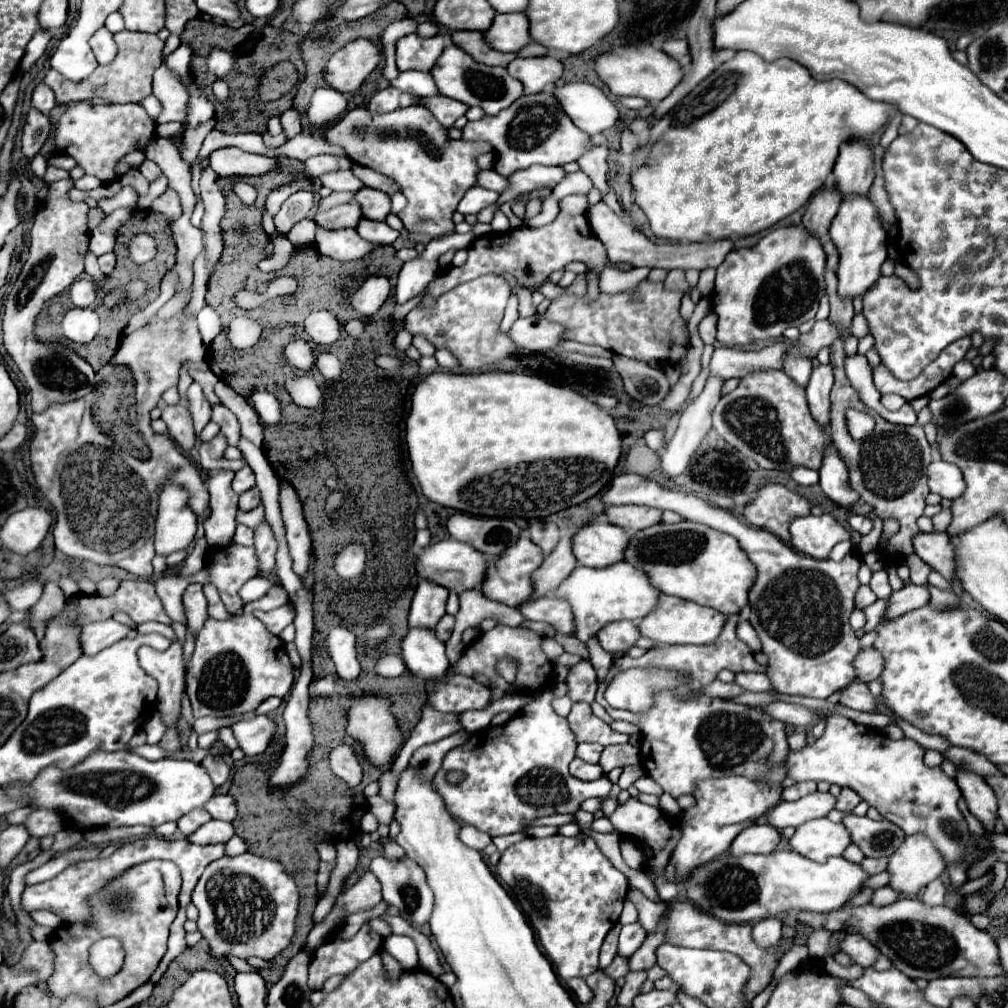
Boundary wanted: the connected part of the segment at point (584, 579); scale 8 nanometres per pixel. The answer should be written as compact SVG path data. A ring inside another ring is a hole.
M620 561L604 569L578 565L570 573L570 577L556 589L556 595L566 599L572 605L572 613L578 621L576 637L582 643L586 643L590 635L596 635L600 627L604 627L610 621L624 621L624 619L638 621L646 617L646 613L656 609L662 593L650 585L650 577L644 569L638 569L626 561Z

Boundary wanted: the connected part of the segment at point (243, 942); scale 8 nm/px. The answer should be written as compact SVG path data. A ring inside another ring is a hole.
M242 853L212 861L192 893L192 903L198 907L196 925L208 941L212 957L274 959L290 945L296 931L300 893L294 877L280 861Z

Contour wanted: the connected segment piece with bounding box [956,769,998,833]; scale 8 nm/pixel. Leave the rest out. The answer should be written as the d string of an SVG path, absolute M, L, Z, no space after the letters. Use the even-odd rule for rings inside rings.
M958 771L956 783L968 803L970 813L982 823L986 833L994 833L994 825L998 819L998 809L996 809L996 797L990 785L982 777L970 771Z

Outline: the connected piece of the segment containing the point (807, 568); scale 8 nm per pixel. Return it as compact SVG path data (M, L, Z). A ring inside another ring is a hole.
M632 473L616 475L610 481L610 487L602 493L600 501L604 507L634 503L670 509L688 521L708 525L738 539L740 547L758 569L758 579L750 591L750 623L762 641L762 653L768 657L766 675L780 693L826 699L854 681L852 661L860 653L860 639L854 635L848 617L854 611L854 595L860 587L856 573L862 557L856 549L852 549L842 561L818 561L806 557L804 553L788 547L776 535L742 523L726 509L712 507L704 499L690 493L662 489L658 483Z

